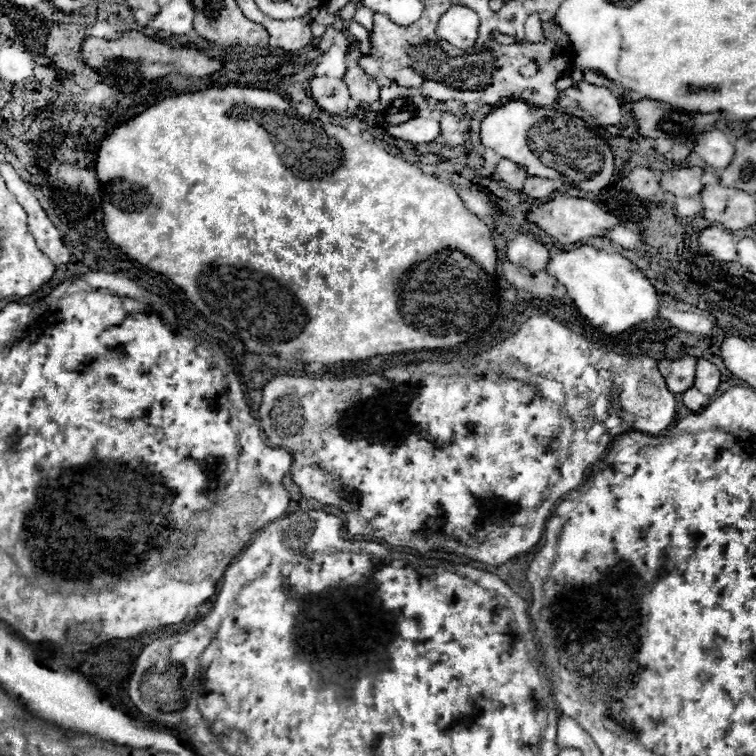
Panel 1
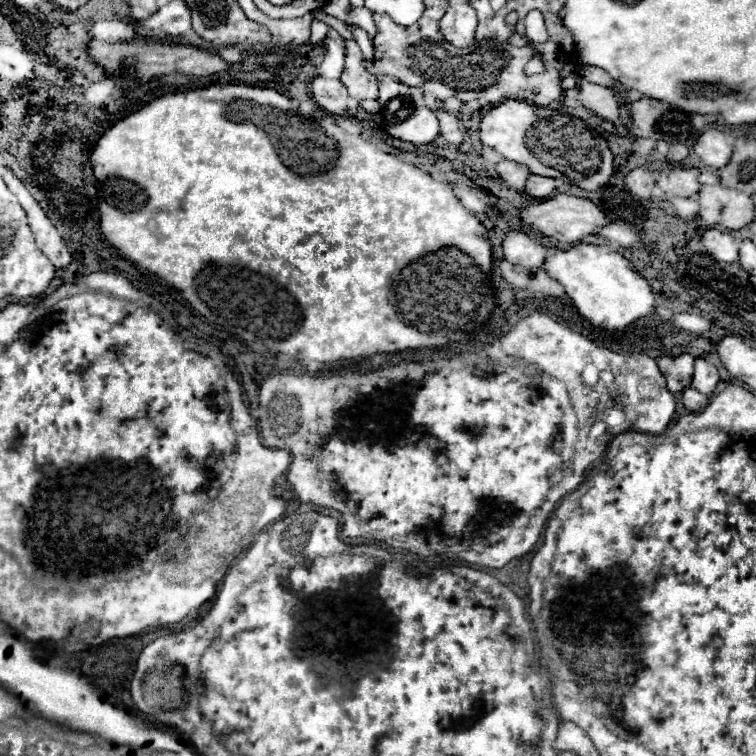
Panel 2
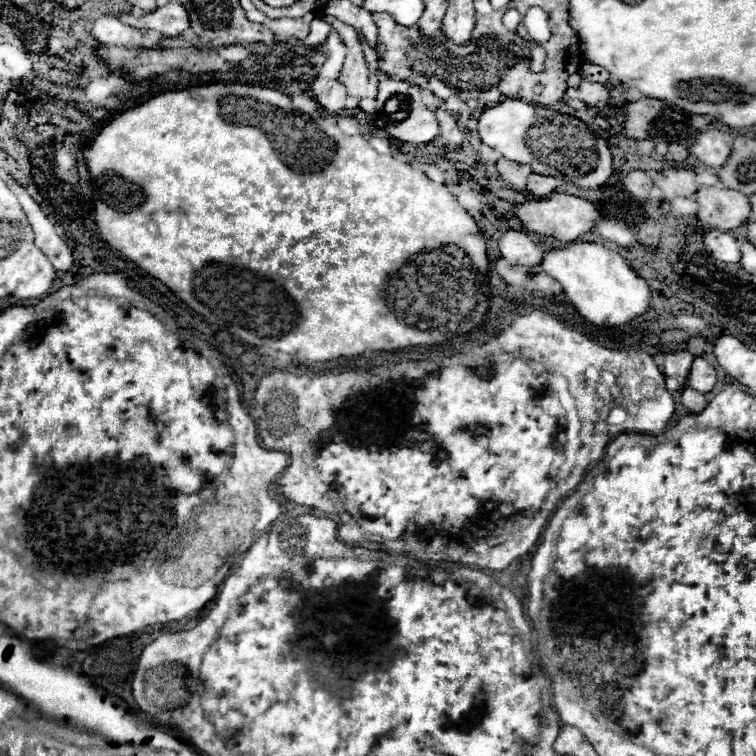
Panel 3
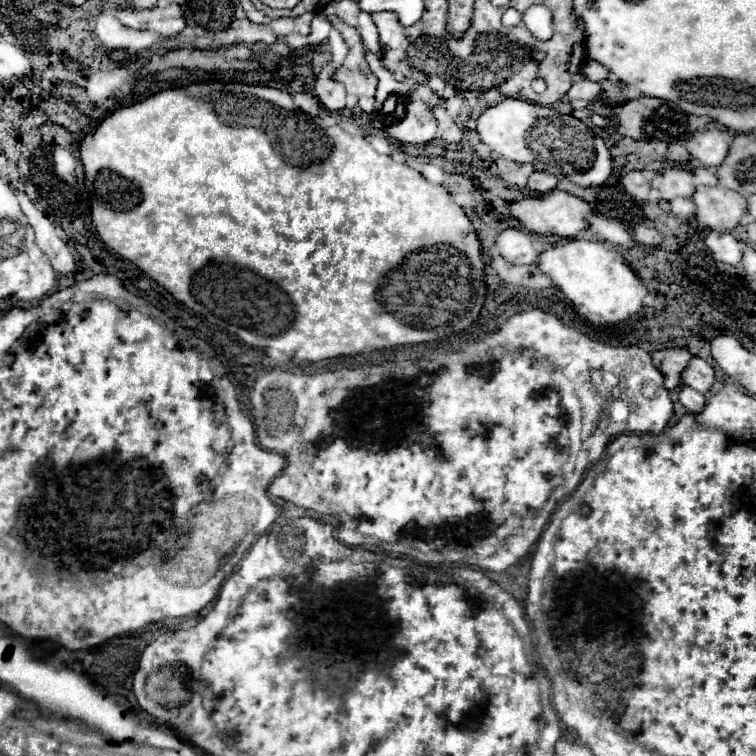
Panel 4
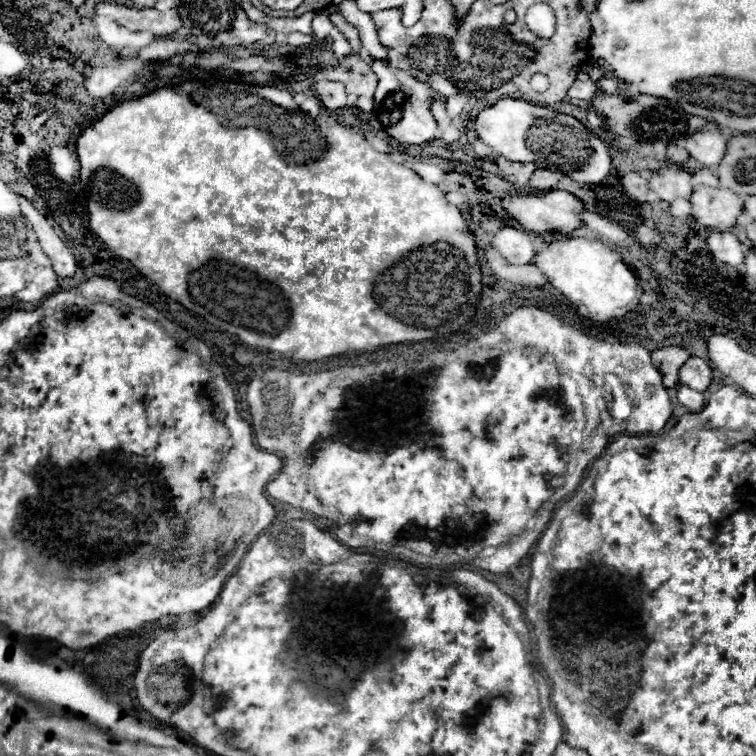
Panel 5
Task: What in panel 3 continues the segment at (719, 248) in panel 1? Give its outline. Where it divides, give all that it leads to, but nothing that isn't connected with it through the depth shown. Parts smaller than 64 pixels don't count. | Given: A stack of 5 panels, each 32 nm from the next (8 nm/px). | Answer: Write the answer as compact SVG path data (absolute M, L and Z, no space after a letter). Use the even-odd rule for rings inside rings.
M710 230L704 234L704 246L706 250L720 262L726 264L738 264L740 262L740 240L736 240L730 232Z

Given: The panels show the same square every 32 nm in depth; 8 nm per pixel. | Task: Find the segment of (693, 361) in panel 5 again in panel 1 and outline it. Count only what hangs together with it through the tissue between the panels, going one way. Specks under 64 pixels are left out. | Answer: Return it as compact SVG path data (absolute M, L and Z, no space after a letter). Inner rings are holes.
M702 358L702 360L698 360L698 368L696 370L698 370L698 374L696 374L694 388L702 390L702 394L706 394L706 396L712 396L718 390L718 386L720 386L718 368L712 362Z

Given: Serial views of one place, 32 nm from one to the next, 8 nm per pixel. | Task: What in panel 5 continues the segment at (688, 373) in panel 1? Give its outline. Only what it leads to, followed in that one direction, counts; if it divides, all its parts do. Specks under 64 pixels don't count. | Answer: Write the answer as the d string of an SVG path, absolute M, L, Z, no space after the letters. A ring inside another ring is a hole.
M666 346L666 348L652 352L652 364L660 370L660 374L664 378L662 382L666 388L678 386L678 372L680 372L682 364L686 364L688 358L690 358L690 354L678 346Z

